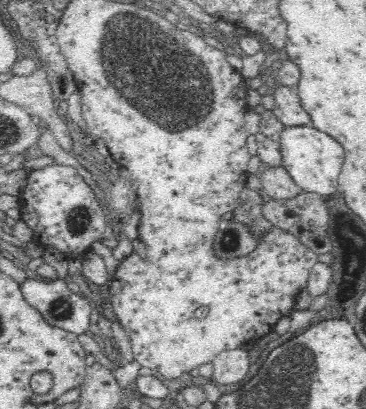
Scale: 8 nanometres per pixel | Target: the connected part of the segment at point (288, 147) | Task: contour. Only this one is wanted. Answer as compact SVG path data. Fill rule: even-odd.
M311 125L286 127L278 139L282 155L282 165L289 172L294 182L306 193L334 194L338 186L338 176L342 172L342 164L346 158L344 148L332 140L328 134L324 136L322 132ZM324 150L326 150L326 160L324 160Z

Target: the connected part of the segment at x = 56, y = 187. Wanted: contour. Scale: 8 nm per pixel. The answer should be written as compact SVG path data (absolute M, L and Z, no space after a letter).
M54 163L30 171L27 184L18 198L20 206L16 214L54 258L66 258L74 263L91 250L90 246L94 246L94 241L103 238L107 221L100 200L78 170L71 166Z

